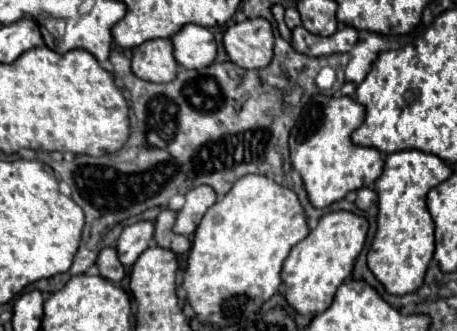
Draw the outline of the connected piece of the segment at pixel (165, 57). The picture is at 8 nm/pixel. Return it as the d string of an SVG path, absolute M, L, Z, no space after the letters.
M148 40L136 46L132 56L132 72L148 82L172 82L178 72L172 40Z

